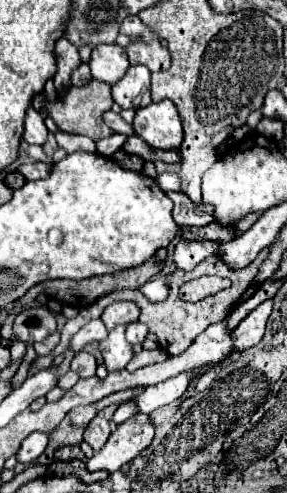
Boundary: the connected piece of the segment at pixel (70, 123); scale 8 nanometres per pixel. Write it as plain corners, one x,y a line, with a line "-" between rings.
90,80
88,84
84,84
82,88
68,88
54,104
48,104
48,116
56,122
58,130
62,132
70,132
70,134
82,134
92,138
94,142
106,138
112,134
112,130
104,124
102,120
102,112
110,110
114,104
112,94
110,94
110,84
98,84
96,80

